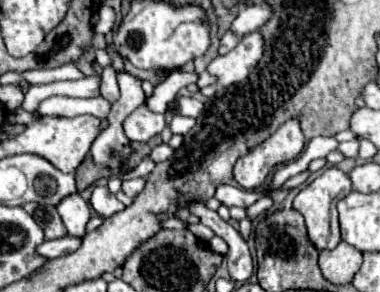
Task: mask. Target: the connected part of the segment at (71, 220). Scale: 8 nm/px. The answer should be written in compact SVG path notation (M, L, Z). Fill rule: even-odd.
M72 194L64 198L58 206L58 214L68 230L68 236L82 238L86 234L86 224L90 220L90 206L80 194Z

